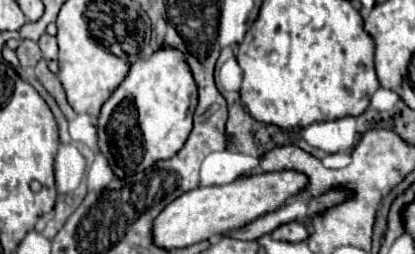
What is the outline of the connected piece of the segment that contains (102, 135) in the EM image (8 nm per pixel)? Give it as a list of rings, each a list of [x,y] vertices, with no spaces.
[[[163,45],[151,57],[137,59],[131,65],[123,83],[117,87],[117,91],[113,91],[113,95],[101,107],[99,121],[97,121],[99,147],[105,153],[105,157],[111,161],[113,173],[117,177],[129,177],[129,175],[145,171],[159,159],[171,159],[183,147],[185,139],[191,133],[197,101],[199,101],[197,83],[183,51]]]

